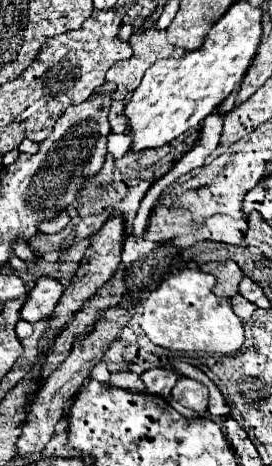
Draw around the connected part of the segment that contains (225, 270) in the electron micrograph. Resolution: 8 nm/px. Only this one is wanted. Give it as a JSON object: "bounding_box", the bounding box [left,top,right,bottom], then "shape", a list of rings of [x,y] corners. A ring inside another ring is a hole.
{"bounding_box":[201,260,243,298],"shape":[[[231,260],[229,262],[209,262],[209,264],[203,264],[201,270],[207,274],[213,274],[217,278],[213,294],[223,296],[223,298],[231,298],[237,294],[243,272],[235,262],[231,262]]]}

